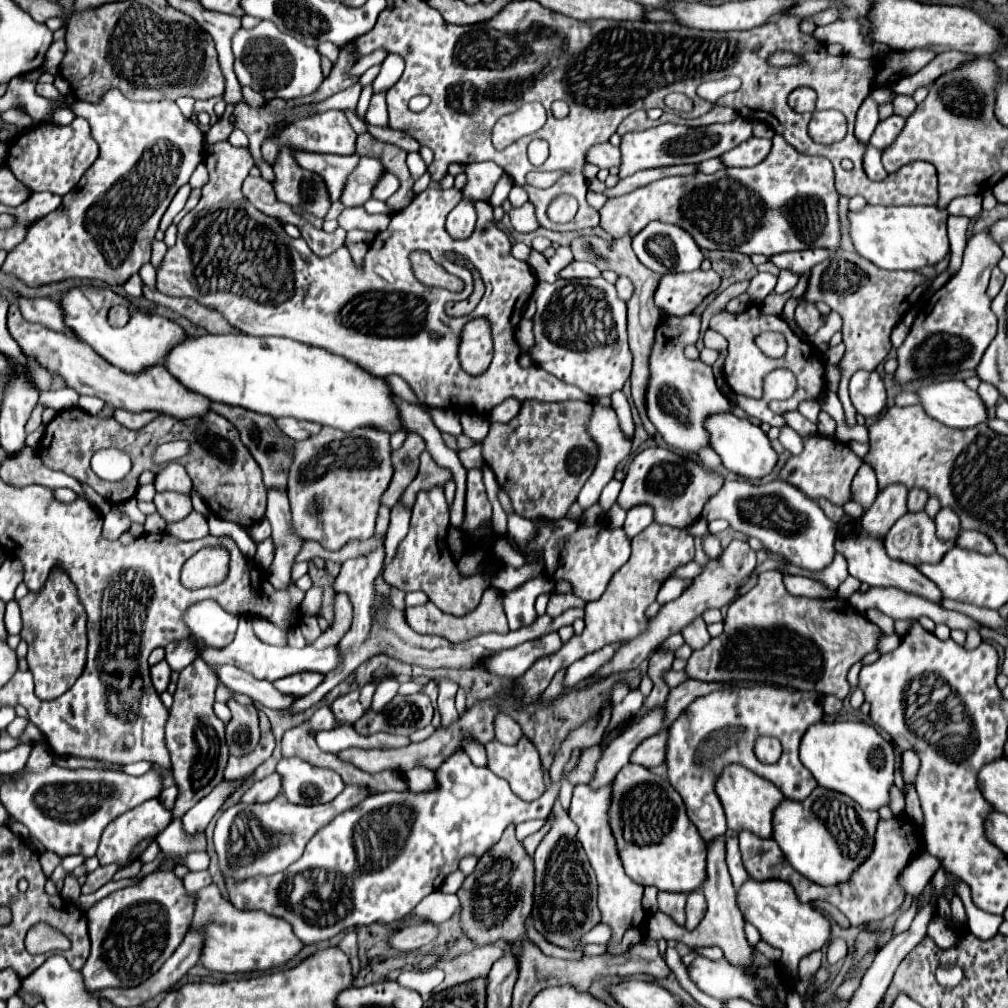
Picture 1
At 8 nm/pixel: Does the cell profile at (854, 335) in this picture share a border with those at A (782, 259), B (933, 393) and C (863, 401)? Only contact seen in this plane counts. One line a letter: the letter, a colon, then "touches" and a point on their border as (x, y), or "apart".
A: touches (820, 262)
B: apart
C: touches (848, 389)

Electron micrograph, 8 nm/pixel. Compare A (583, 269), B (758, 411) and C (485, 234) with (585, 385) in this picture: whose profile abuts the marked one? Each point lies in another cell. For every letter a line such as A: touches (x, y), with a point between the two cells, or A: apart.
A: touches (580, 278)
B: apart
C: touches (564, 381)

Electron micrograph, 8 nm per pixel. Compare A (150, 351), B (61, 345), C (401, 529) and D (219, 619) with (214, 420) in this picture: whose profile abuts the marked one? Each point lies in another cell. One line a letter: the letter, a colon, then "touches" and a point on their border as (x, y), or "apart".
A: apart
B: touches (185, 418)
C: apart
D: apart

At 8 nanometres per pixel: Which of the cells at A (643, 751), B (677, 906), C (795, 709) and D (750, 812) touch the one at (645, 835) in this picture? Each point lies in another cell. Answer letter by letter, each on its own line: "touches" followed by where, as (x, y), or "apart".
A: touches (640, 764)
B: touches (673, 892)
C: touches (686, 809)
D: apart

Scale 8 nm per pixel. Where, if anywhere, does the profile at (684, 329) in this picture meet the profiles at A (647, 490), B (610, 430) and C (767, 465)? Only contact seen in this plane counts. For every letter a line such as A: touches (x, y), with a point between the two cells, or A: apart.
A: touches (680, 452)
B: apart
C: touches (706, 427)

